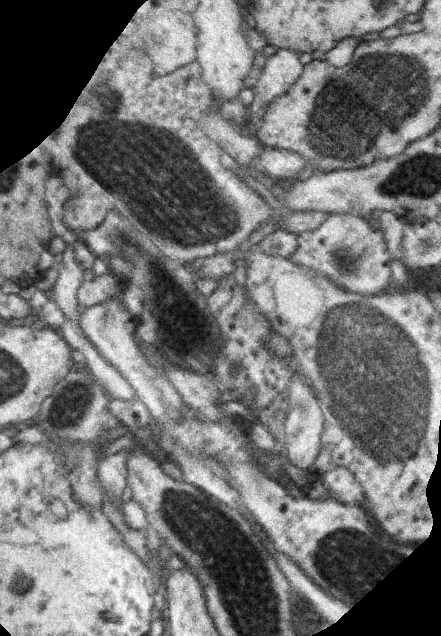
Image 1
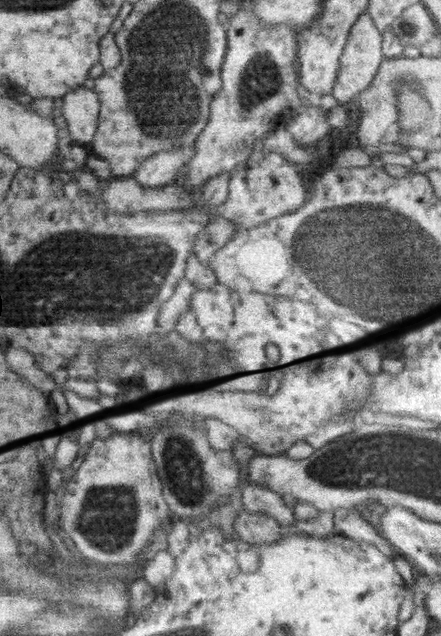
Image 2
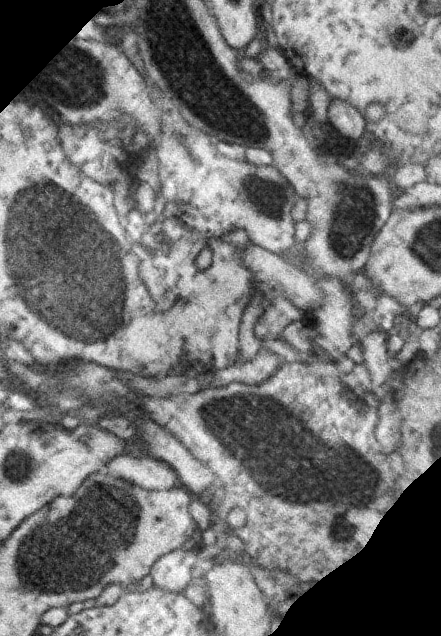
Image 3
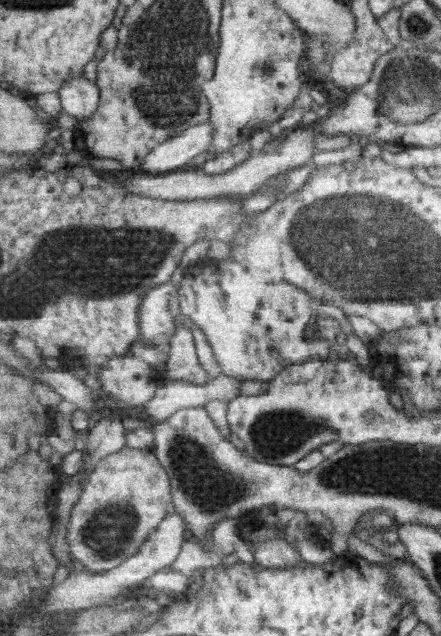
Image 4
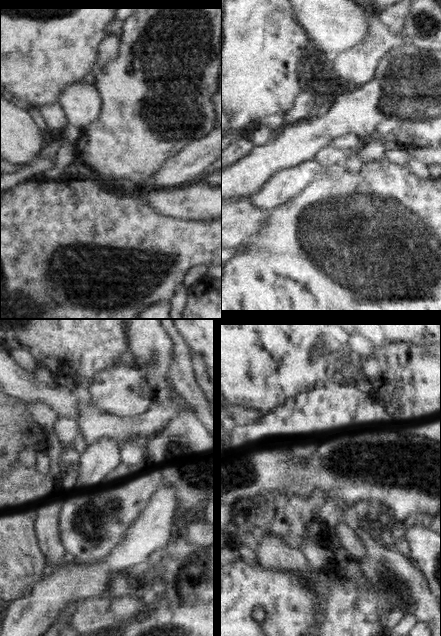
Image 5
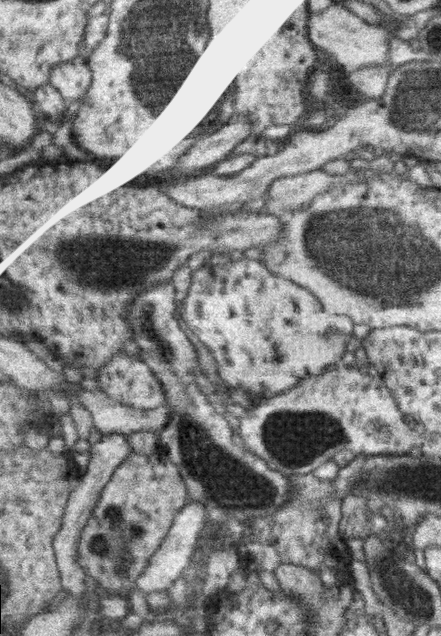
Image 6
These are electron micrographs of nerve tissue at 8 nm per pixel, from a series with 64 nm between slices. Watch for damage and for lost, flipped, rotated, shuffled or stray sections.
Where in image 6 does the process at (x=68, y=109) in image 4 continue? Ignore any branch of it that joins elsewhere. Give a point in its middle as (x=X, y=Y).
(x=74, y=80)

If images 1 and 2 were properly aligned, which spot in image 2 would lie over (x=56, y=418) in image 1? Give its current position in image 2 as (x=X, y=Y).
(x=180, y=498)

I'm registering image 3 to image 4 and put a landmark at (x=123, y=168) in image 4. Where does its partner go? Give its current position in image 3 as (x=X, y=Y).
(x=186, y=494)

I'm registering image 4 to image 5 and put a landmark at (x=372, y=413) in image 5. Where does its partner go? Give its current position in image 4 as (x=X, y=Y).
(x=369, y=387)

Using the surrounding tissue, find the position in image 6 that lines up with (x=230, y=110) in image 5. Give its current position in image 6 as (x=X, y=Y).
(x=239, y=124)

